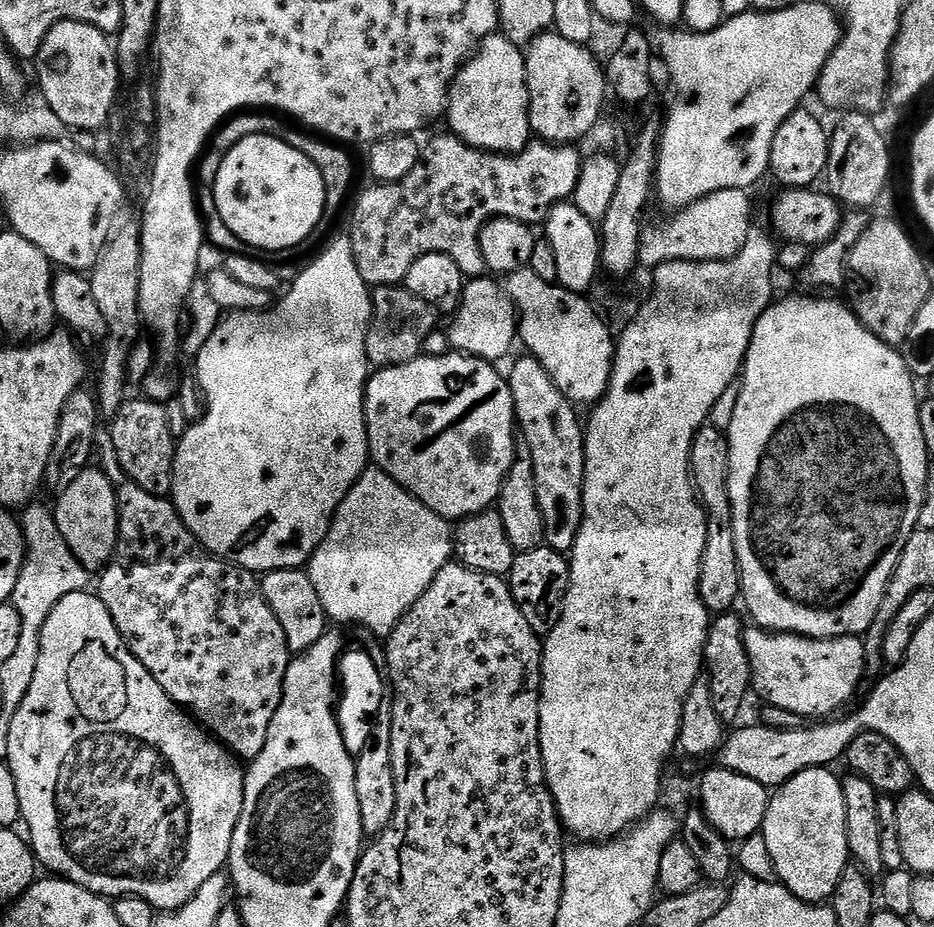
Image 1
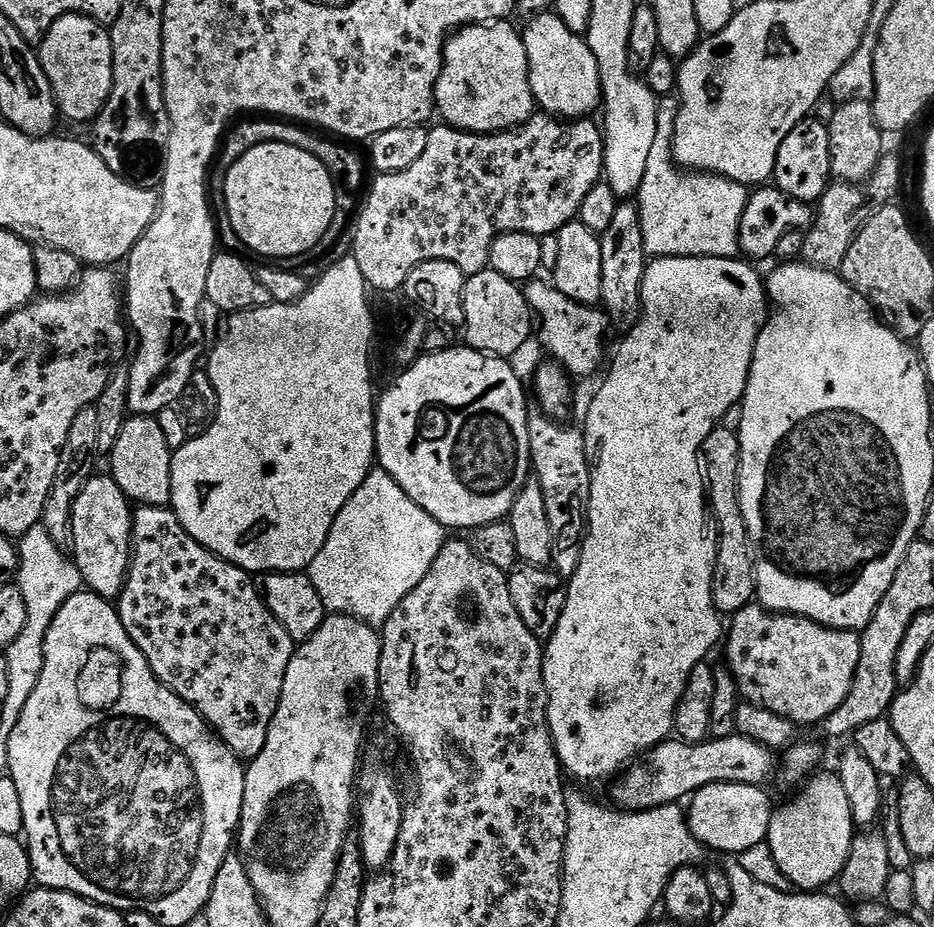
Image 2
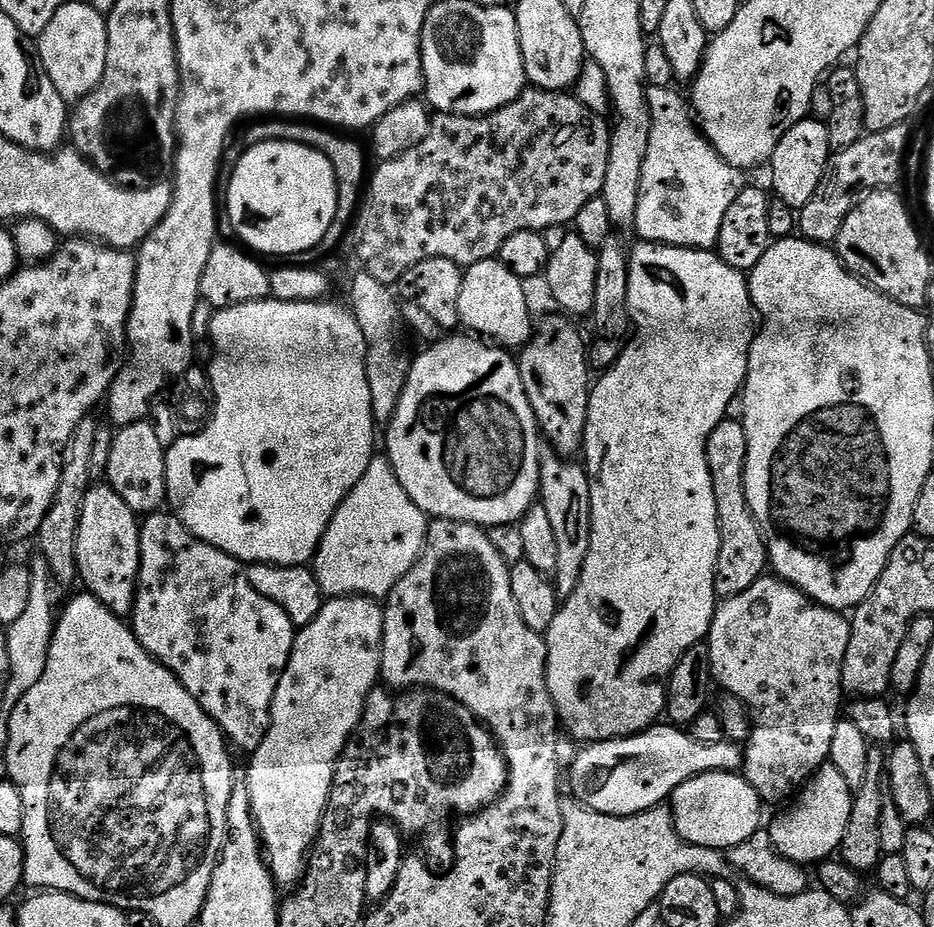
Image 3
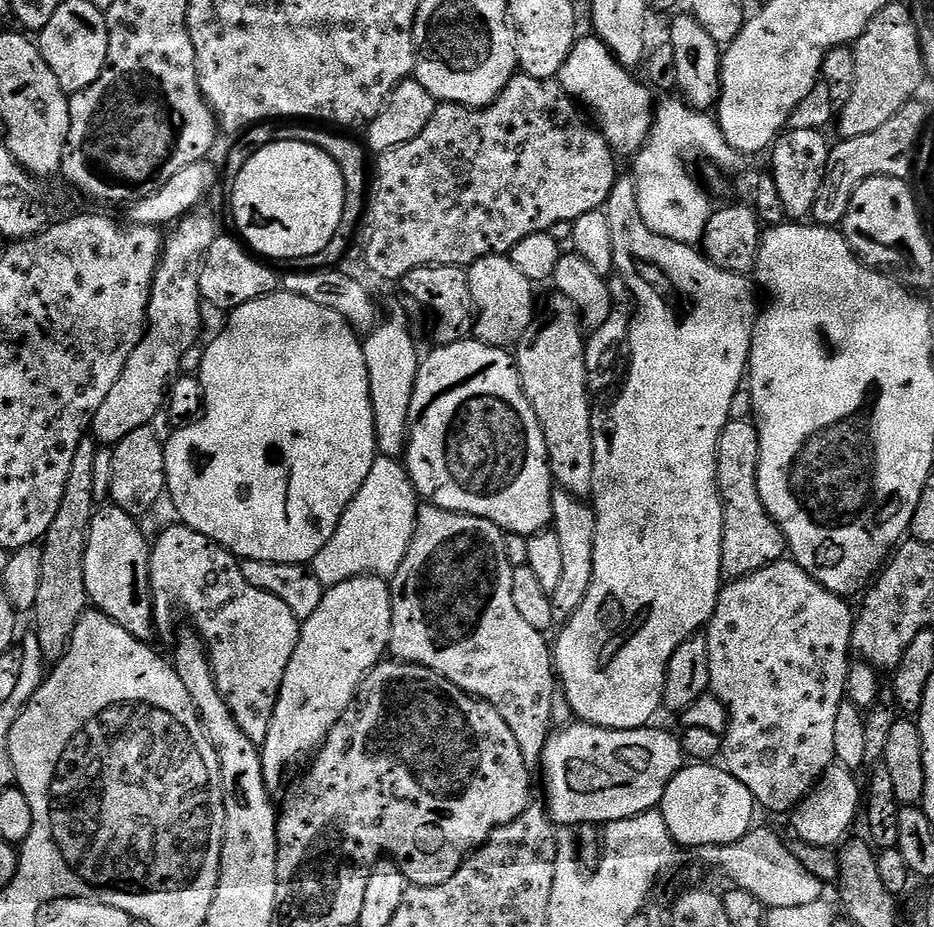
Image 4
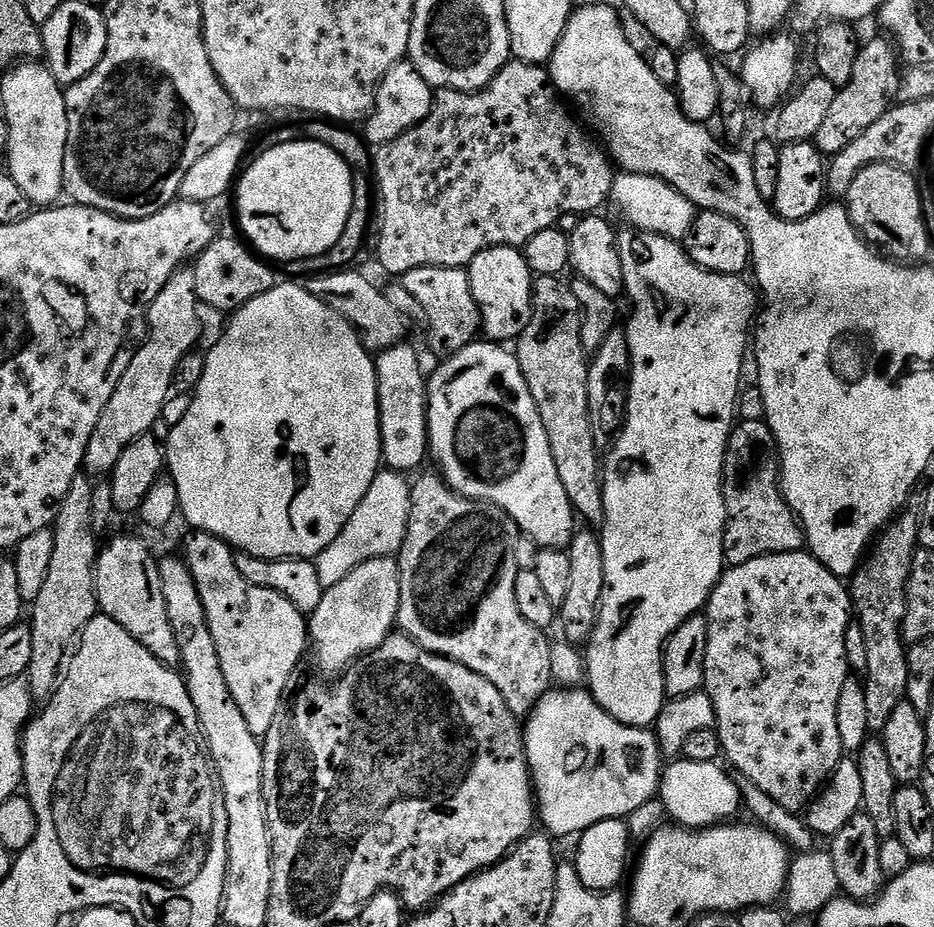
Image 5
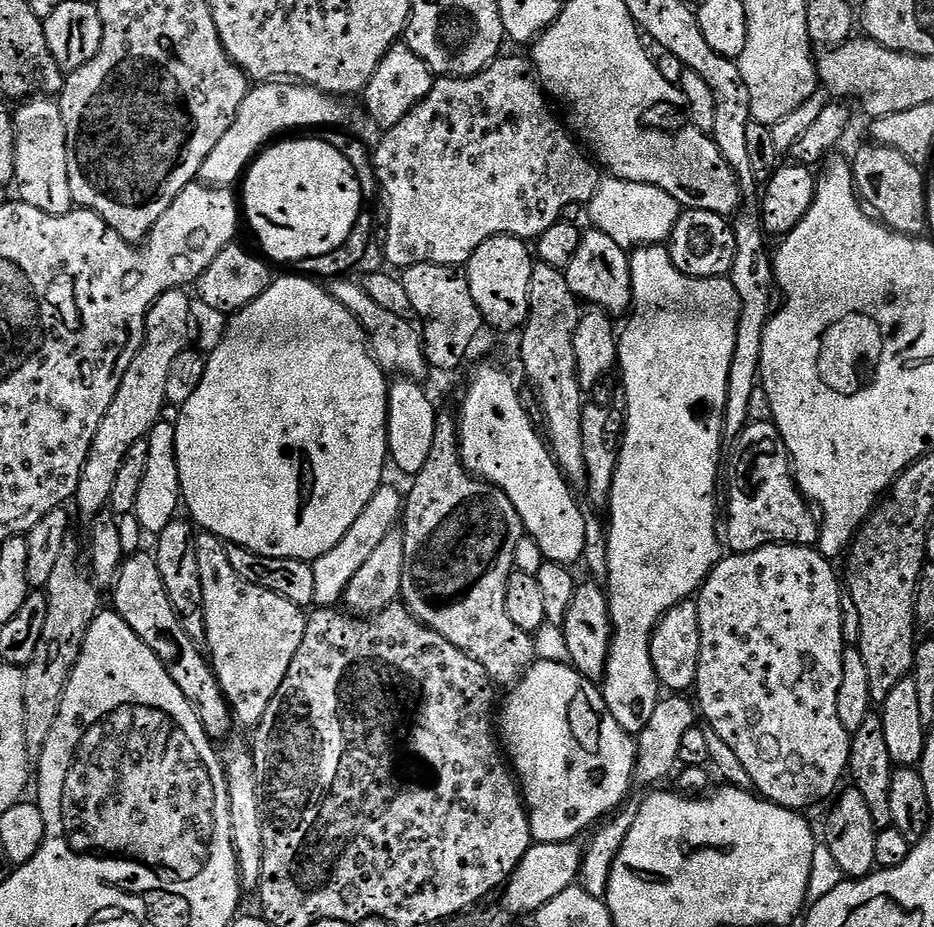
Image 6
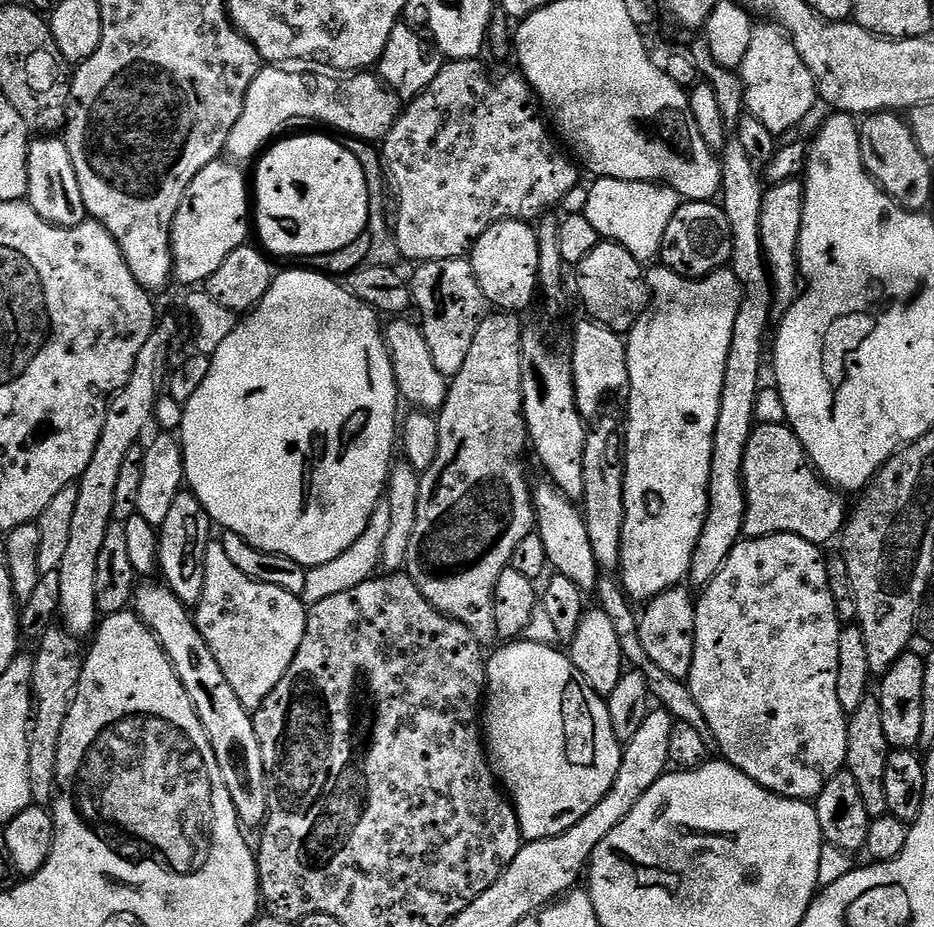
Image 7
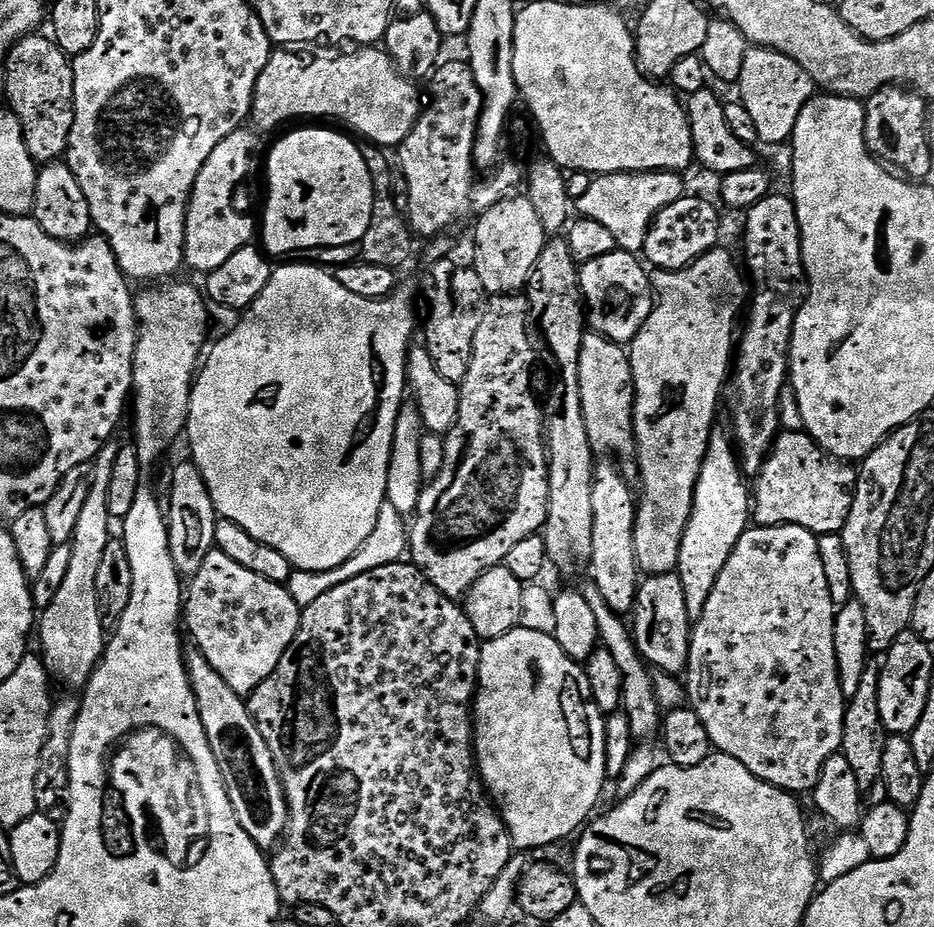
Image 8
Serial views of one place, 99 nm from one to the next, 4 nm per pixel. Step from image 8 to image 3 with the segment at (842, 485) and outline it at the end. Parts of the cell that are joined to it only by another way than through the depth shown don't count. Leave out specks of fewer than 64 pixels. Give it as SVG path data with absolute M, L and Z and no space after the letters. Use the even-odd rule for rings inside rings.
M725 419L714 426L714 434L706 442L706 458L714 482L714 502L718 502L718 526L720 527L720 549L716 563L716 594L727 598L742 594L754 582L765 575L769 567L768 546L764 534L746 502L744 489L744 467L748 457L746 430L743 423Z

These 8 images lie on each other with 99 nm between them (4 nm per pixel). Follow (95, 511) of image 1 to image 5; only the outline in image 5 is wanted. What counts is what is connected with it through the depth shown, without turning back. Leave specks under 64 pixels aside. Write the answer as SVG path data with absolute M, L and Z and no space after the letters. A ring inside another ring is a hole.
M116 536L108 545L99 549L96 558L96 597L100 603L99 611L108 616L122 630L126 630L158 662L162 662L170 669L180 668L180 651L178 650L178 640L174 638L174 630L170 626L170 618L166 618L166 598L162 598L162 578L160 577L160 565L157 557L152 557L152 552L140 540L135 540L132 536Z

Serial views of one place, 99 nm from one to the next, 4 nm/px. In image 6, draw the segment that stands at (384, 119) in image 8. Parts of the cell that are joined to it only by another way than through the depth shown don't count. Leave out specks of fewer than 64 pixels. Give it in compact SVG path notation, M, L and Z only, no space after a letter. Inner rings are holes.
M260 82L249 87L230 130L226 130L226 134L222 134L222 142L210 150L199 179L213 186L235 185L235 180L237 183L245 175L261 149L275 141L279 132L287 128L320 128L323 124L343 125L348 116L348 108L344 104L347 103L343 99L303 82Z

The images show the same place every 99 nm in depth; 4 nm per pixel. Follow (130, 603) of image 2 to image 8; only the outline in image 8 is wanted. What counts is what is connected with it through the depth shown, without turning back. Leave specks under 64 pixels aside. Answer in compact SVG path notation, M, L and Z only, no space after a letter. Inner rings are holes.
M215 547L210 554L206 554L206 559L202 562L198 574L190 577L182 609L182 624L186 629L187 635L188 632L192 635L192 640L196 643L193 645L210 662L210 666L214 666L214 670L218 670L218 674L226 681L226 686L230 686L230 690L234 690L239 696L247 698L251 696L254 690L258 690L258 686L262 686L262 682L266 682L266 678L270 678L270 674L274 674L274 669L278 667L278 662L282 662L282 654L286 654L286 650L292 645L300 629L301 611L298 602L294 602L294 598L289 594L285 585L278 582L270 582L270 578L262 578L259 574L254 574L254 570L246 570L246 566L238 566L238 562L234 562L234 558L226 558L226 554L222 554L222 550Z

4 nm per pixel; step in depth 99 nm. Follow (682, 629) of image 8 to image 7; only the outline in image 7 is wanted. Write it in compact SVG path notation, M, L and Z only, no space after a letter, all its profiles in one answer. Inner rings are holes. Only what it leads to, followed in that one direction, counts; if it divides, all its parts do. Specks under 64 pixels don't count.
M677 586L655 596L643 605L644 613L638 616L638 631L646 654L670 678L687 681L690 666L694 662L694 618L696 600L687 587Z

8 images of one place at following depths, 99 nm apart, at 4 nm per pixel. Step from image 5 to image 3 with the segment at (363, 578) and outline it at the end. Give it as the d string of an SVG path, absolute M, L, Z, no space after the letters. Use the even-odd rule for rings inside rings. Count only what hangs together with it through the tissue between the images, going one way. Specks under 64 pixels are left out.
M338 596L325 599L322 610L318 610L318 618L310 622L304 628L299 629L296 634L296 641L290 654L290 662L278 682L278 690L274 694L272 703L272 724L268 727L266 738L262 746L258 746L255 752L251 753L248 764L248 777L246 783L250 794L252 813L256 819L256 828L260 831L260 842L264 845L264 854L268 862L268 868L272 872L272 878L277 885L292 884L299 885L304 878L304 870L308 867L308 857L312 854L312 847L316 845L316 839L320 833L320 827L324 821L324 811L328 809L328 799L332 793L332 783L336 773L336 764L340 761L345 746L356 734L356 728L364 713L364 707L368 701L368 695L373 688L377 687L380 680L380 651L384 641L384 608L381 607L373 597L370 596Z

